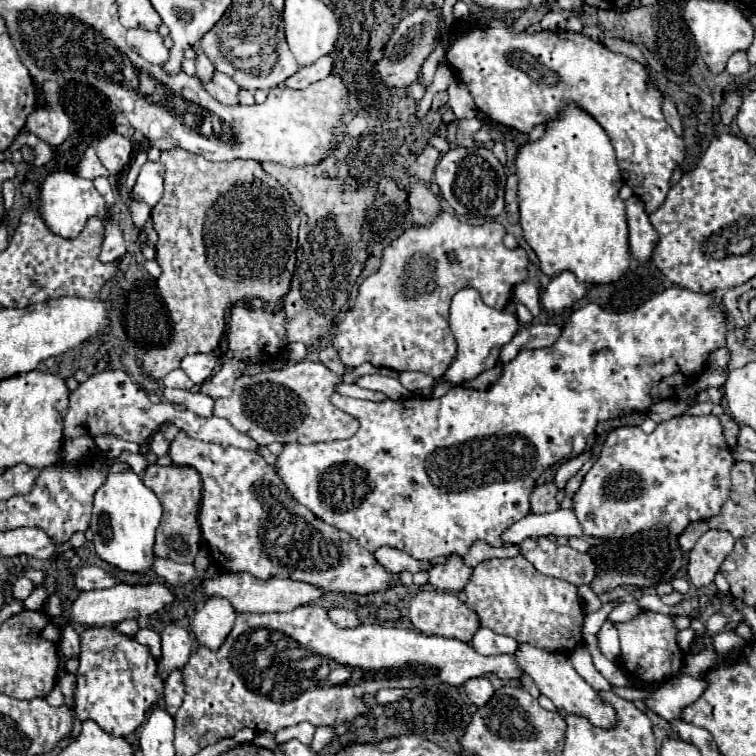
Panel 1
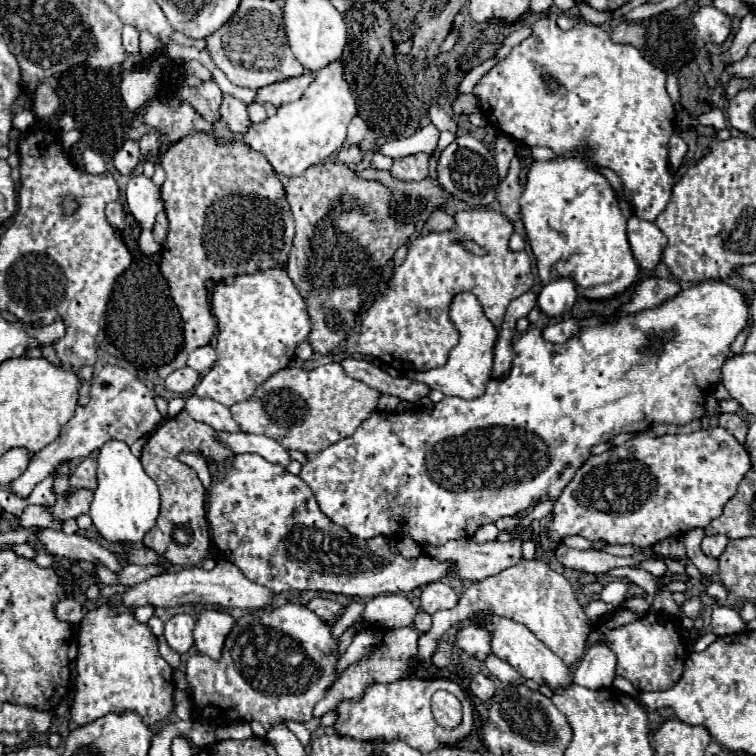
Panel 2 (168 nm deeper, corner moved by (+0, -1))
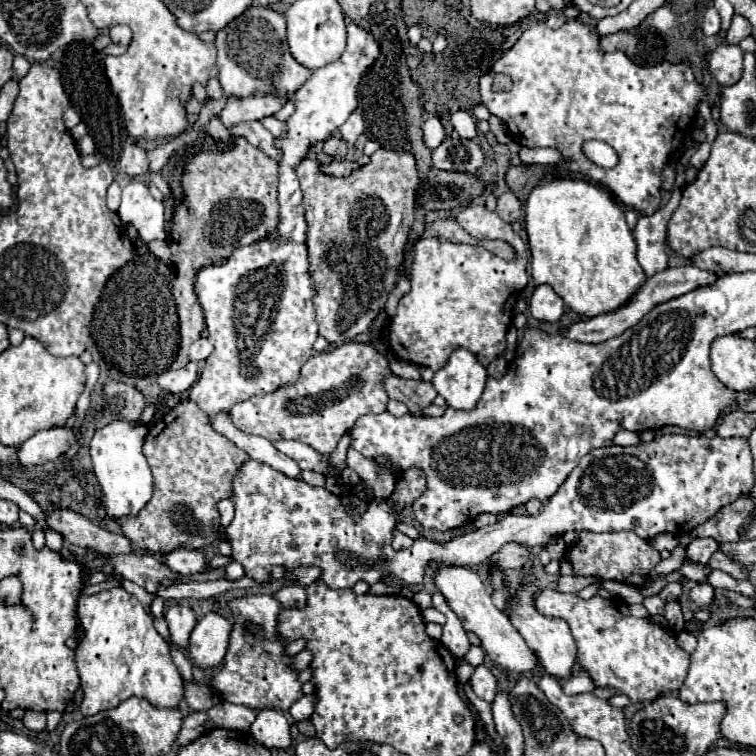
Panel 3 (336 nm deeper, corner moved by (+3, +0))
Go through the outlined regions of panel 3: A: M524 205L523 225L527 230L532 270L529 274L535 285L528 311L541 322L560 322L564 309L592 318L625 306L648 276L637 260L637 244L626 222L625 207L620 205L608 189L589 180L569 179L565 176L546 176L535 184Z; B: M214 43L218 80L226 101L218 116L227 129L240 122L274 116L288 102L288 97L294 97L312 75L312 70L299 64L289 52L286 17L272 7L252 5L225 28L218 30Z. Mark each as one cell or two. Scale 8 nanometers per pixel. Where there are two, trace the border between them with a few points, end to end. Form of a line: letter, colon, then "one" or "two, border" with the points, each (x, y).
A: two, border (535, 286), (547, 283), (562, 300), (566, 308)
B: two, border (287, 97), (279, 94), (255, 93), (246, 97), (225, 98)

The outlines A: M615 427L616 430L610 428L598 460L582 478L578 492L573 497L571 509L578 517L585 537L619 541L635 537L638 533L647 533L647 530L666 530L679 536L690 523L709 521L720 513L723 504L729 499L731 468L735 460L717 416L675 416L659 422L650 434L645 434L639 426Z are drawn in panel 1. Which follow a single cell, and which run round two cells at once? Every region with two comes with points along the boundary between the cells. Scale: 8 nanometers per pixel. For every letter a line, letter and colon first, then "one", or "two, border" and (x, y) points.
A: one

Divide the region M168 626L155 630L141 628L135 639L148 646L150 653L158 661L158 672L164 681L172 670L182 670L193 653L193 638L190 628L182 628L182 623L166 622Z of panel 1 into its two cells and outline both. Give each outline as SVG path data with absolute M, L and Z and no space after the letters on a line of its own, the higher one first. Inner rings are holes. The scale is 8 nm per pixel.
M166 622L168 626L160 628L161 659L158 661L158 672L164 681L172 670L182 670L193 653L193 638L190 628L182 628L182 623Z
M141 628L139 632L136 633L135 639L140 644L150 648L150 653L152 653L152 656L154 656L156 661L161 659L162 652L160 630Z

